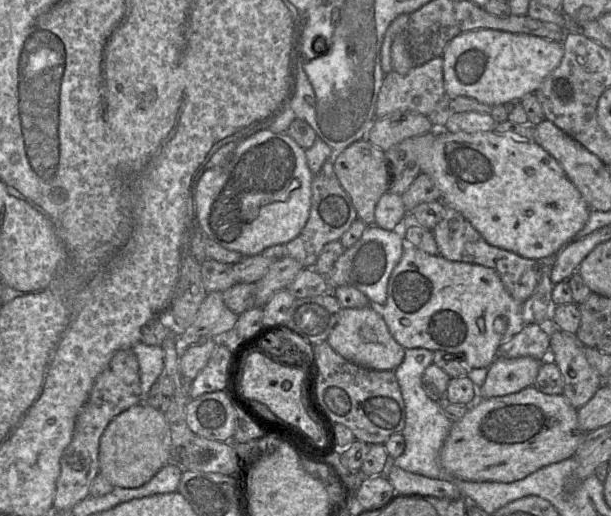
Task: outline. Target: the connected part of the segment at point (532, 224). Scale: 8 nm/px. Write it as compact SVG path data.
M433 129L430 133L434 133L436 136L430 148L424 149L419 158L421 173L429 175L434 180L441 192L441 201L444 205L461 213L490 245L513 252L523 258L549 261L571 242L587 223L591 210L580 192L567 178L561 165L535 141L519 139L516 136L500 135L495 131L451 133L445 129Z

